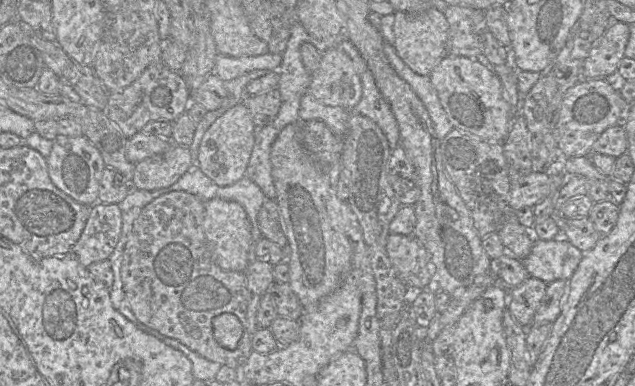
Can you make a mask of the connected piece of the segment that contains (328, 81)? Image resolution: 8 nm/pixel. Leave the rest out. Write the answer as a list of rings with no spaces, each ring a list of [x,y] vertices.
[[[337,47],[322,53],[319,68],[311,73],[309,93],[320,103],[352,110],[362,97],[362,82],[351,58]]]

